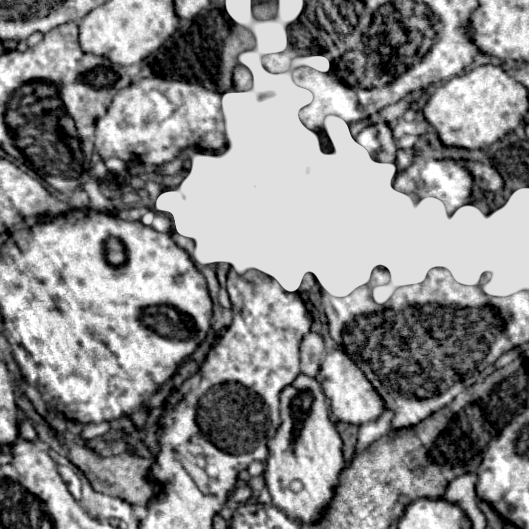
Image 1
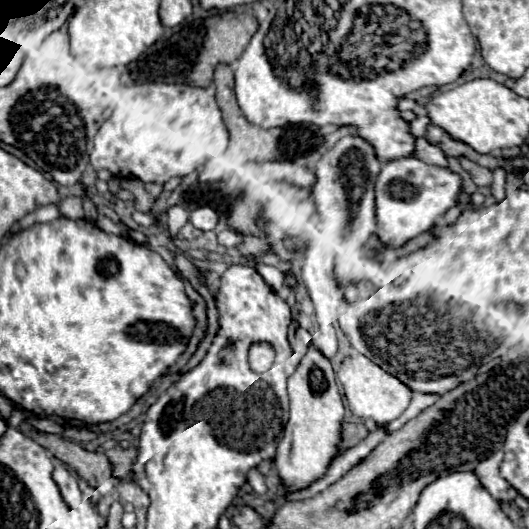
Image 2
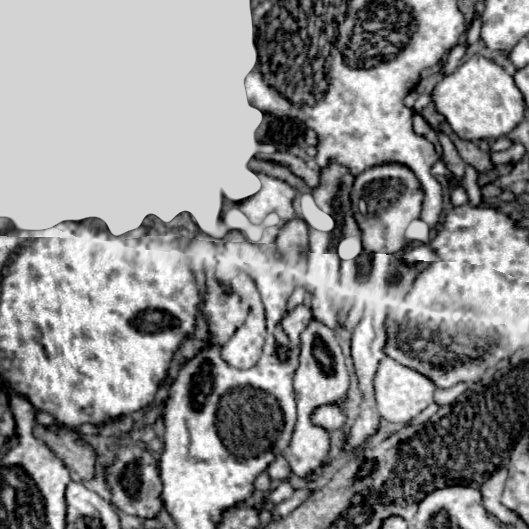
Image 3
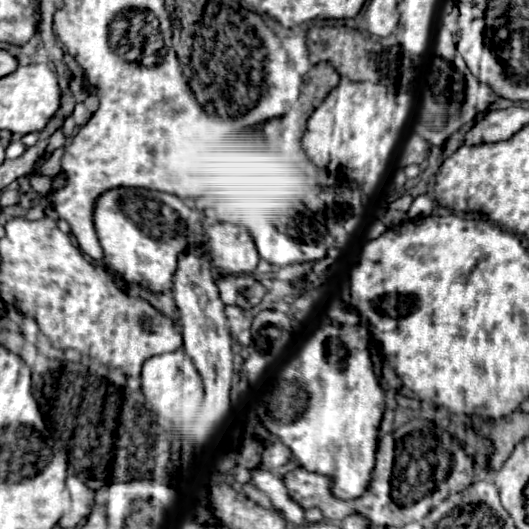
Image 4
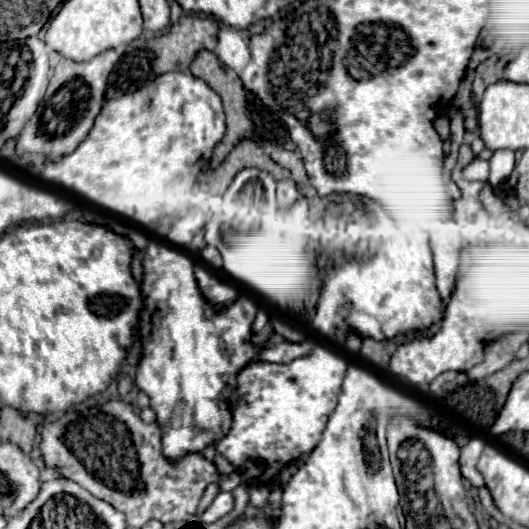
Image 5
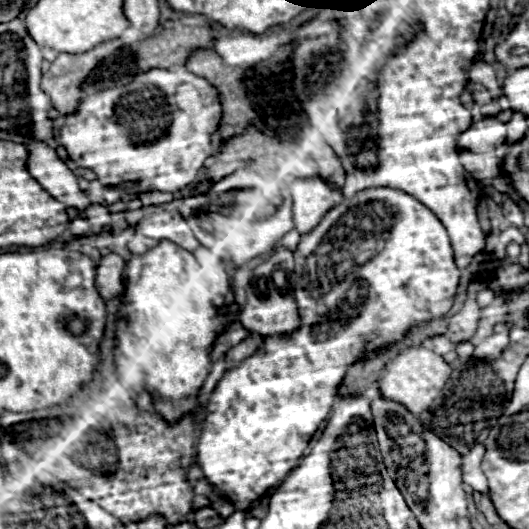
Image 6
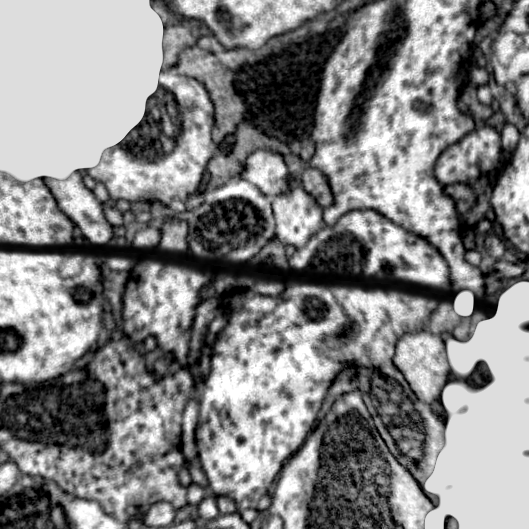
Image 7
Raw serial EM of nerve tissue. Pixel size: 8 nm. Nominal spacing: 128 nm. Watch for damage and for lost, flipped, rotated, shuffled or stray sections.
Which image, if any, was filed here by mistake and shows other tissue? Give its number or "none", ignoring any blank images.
none

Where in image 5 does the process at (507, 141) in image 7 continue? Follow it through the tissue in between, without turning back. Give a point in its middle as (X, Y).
(501, 164)

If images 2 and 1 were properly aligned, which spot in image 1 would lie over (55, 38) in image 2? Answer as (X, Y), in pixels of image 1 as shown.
(60, 33)

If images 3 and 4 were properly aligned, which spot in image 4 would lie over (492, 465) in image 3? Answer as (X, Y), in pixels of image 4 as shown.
(82, 473)

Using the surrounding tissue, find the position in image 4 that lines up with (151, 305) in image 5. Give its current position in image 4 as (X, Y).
(368, 307)

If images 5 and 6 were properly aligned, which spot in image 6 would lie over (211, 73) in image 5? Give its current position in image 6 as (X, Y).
(219, 73)

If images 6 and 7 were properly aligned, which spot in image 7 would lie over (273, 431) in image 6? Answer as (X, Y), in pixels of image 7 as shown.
(277, 409)

